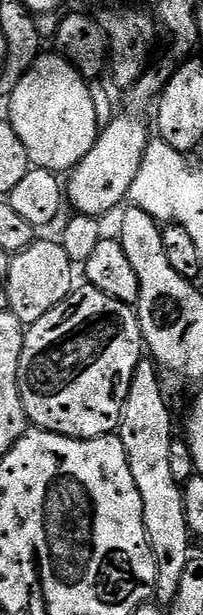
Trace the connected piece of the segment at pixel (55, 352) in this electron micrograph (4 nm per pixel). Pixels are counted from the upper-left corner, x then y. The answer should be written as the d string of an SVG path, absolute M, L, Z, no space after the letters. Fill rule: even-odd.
M85 286L82 292L74 291L66 303L28 325L25 333L21 397L30 425L76 440L93 440L96 436L116 433L125 415L133 376L141 363L143 337L134 305L119 302L92 286Z

